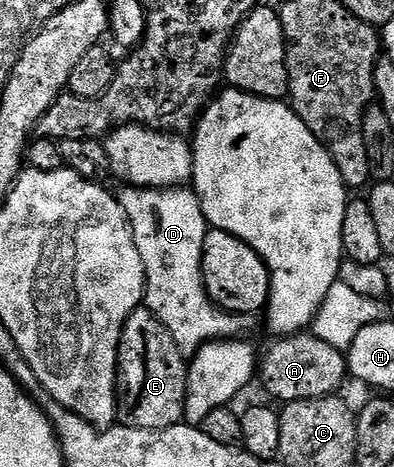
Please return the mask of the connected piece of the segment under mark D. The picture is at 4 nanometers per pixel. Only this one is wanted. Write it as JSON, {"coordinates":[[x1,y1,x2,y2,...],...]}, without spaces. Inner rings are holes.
{"coordinates":[[126,186,123,194,117,199,124,208,128,220,132,224,132,232,136,240,136,248,140,248,140,260,144,260,146,273,146,293,144,295,145,309,151,310,168,328,172,340,176,340,176,348,184,356,193,356,201,346,219,340,238,340,254,326,255,315,231,314,222,309,206,294,206,285,202,279,202,253,208,223,198,195,190,188,167,188,164,190,148,190,145,186]]}

